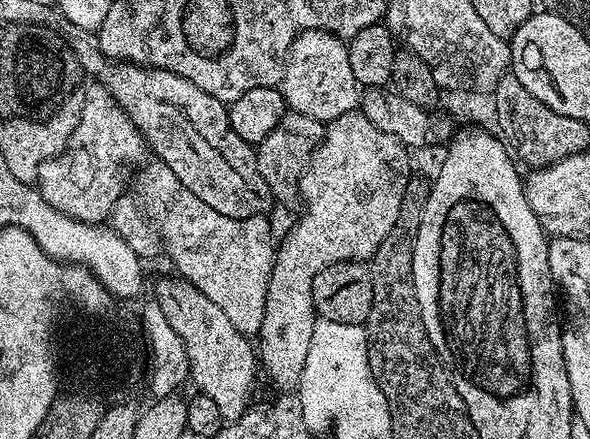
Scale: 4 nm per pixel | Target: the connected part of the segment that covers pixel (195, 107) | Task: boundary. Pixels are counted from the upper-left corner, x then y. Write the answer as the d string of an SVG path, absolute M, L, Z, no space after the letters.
M70 28L67 33L69 48L76 56L76 61L80 68L91 76L98 77L107 90L107 93L113 97L115 103L130 119L137 125L137 129L141 132L142 138L147 142L148 148L155 152L156 160L163 162L167 167L171 167L171 171L175 171L175 179L179 179L179 183L183 183L183 187L187 187L187 191L191 191L191 195L196 195L198 199L203 199L203 203L207 203L207 207L212 207L215 211L219 211L219 215L227 215L231 219L247 219L248 217L259 217L268 214L269 205L274 204L273 196L269 190L269 184L263 179L263 175L259 175L259 163L257 162L257 150L254 146L248 145L243 139L239 139L239 134L235 132L235 127L231 127L231 119L229 118L229 110L226 102L215 99L211 95L207 95L207 91L199 88L195 83L191 83L186 77L180 77L178 73L172 73L166 69L153 69L150 65L135 65L132 61L119 61L110 59L101 49L101 44L97 38L97 33L88 29Z

